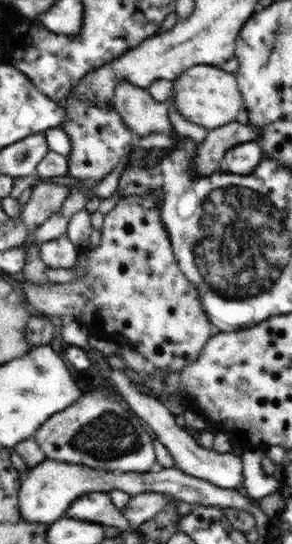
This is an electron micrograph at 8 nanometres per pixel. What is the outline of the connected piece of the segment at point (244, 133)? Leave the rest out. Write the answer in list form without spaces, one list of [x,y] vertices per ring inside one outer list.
[[[230,122],[214,130],[209,130],[206,138],[198,143],[195,157],[191,162],[194,176],[208,177],[222,169],[224,154],[230,148],[259,139],[261,130],[253,124]]]

